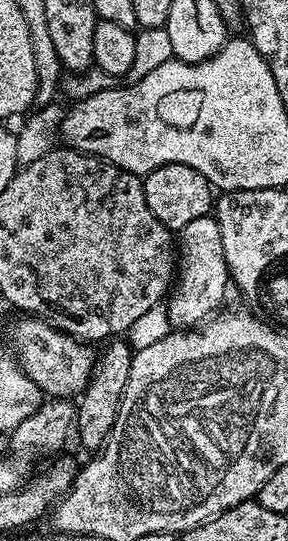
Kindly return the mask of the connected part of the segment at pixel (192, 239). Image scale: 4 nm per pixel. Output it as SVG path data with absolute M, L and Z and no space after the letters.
M210 214L196 217L178 232L176 244L176 283L166 302L167 316L171 327L197 328L223 307L226 290L230 288L219 224Z

